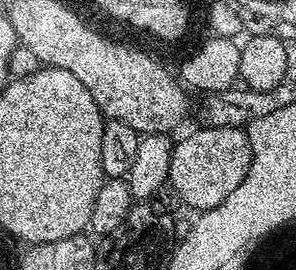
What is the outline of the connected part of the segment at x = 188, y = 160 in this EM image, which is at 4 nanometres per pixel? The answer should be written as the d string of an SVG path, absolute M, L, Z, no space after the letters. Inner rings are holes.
M203 126L201 130L174 143L168 180L175 193L198 213L220 205L244 181L250 168L250 137L243 128Z

